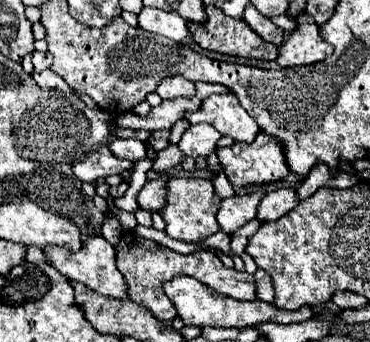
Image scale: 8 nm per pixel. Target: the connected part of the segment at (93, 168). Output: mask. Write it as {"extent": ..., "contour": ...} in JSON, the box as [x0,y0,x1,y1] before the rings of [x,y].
{"extent":[73,145,133,183],"contour":[[[103,145],[99,151],[93,151],[87,159],[73,165],[73,173],[75,177],[79,177],[81,183],[95,183],[113,173],[123,175],[129,169],[133,169],[133,163],[113,157],[107,145]]]}

